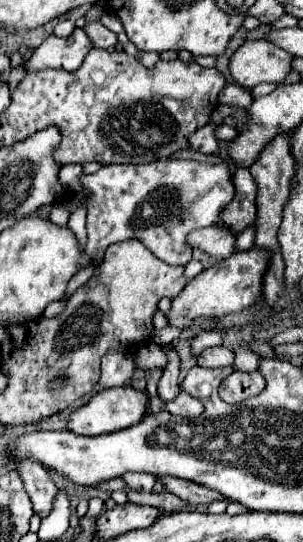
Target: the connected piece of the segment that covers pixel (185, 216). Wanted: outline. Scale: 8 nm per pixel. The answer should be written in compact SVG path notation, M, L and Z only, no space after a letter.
M171 157L137 165L103 165L97 173L83 175L81 181L91 191L85 253L97 263L111 243L139 239L165 263L187 265L193 251L187 245L187 235L219 223L223 207L235 199L233 173L225 161L217 159L199 163Z

